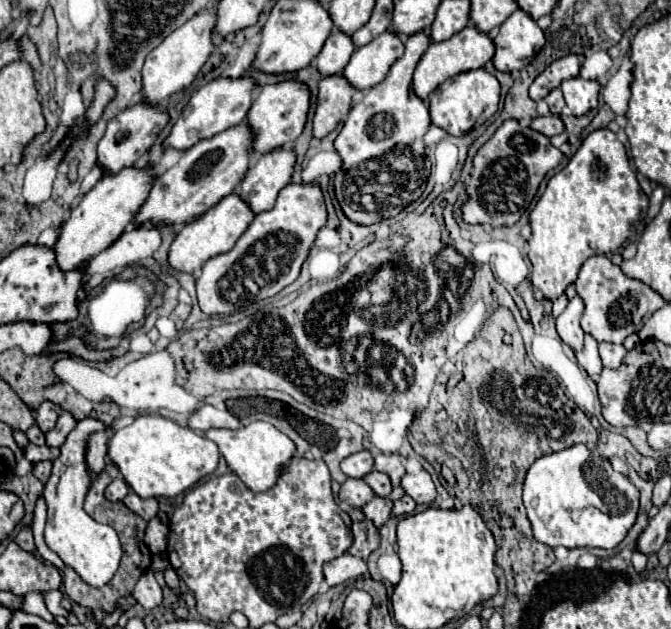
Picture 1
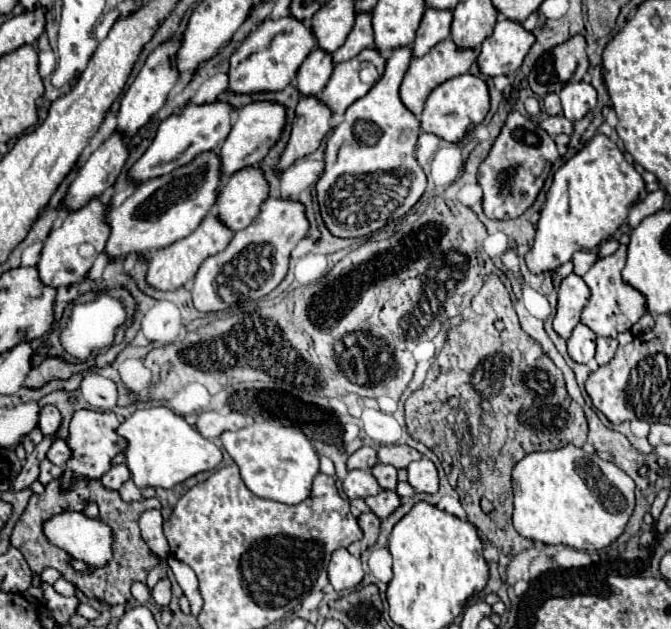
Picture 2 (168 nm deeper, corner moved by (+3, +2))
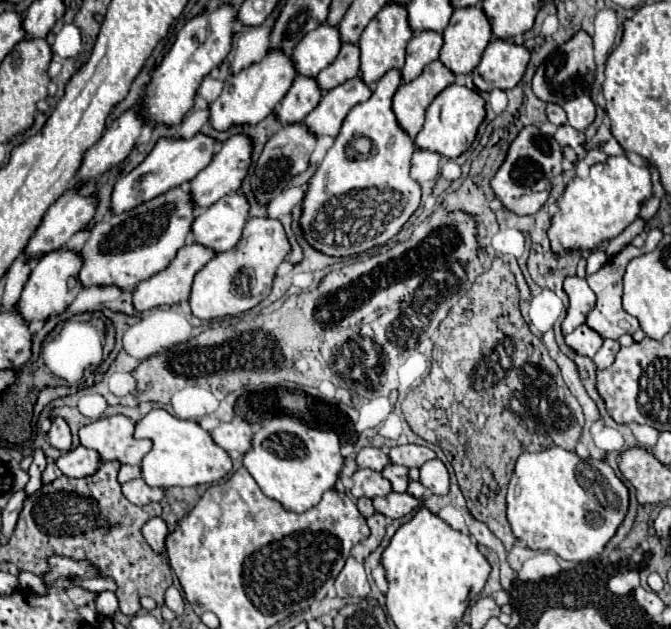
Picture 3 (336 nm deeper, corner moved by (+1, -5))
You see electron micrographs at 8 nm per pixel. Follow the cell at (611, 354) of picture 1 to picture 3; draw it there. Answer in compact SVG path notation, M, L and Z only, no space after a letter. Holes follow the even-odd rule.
M604 340L602 348L600 348L600 350L596 352L596 356L592 358L594 364L596 364L596 368L598 368L598 370L604 370L604 368L612 366L618 350L620 350L620 344L618 344L616 340Z

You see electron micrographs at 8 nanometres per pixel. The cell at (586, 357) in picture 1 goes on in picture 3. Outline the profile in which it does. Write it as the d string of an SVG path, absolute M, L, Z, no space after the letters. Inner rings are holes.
M586 324L578 326L574 332L566 334L566 344L570 350L574 350L578 356L588 356L592 358L600 346L602 346L602 336L598 332L594 332L592 328L588 328Z

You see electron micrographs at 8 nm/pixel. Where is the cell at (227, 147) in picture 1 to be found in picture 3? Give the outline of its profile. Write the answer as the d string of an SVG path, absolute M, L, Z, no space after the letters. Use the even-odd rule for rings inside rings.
M176 186L166 194L156 196L128 212L110 214L102 222L92 226L90 238L80 250L84 266L80 270L82 286L108 286L116 284L126 290L138 282L164 270L176 256L178 248L186 244L196 218L196 204L188 188Z

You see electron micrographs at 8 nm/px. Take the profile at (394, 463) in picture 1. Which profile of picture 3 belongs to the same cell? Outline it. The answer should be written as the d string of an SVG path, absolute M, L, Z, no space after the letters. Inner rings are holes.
M406 444L406 446L394 446L394 448L390 448L388 458L390 458L392 464L398 464L398 466L420 468L424 462L436 458L436 454L434 454L434 450L430 450L426 446Z

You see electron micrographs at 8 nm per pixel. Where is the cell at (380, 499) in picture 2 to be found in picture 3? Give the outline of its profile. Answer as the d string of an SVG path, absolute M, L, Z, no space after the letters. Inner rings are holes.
M390 492L388 496L384 498L374 498L372 500L376 512L388 516L388 518L402 518L406 514L410 514L412 510L416 510L420 506L420 500L416 500L414 496L410 494L396 494L396 492Z

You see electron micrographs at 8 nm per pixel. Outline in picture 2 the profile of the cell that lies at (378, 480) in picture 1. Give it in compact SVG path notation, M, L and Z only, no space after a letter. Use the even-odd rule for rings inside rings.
M378 463L372 467L372 475L376 477L376 481L380 483L382 489L390 489L394 491L396 485L398 485L398 479L396 479L396 469L392 469L392 465L384 465L384 463Z

